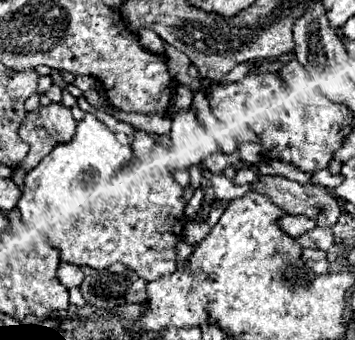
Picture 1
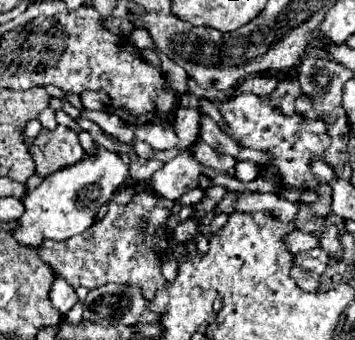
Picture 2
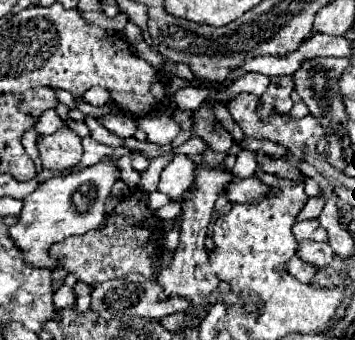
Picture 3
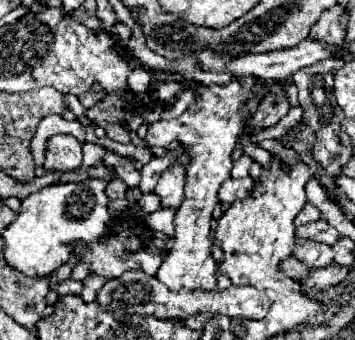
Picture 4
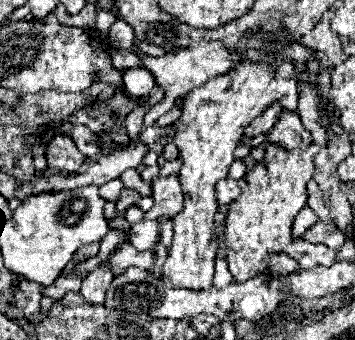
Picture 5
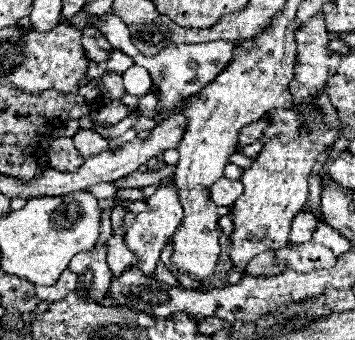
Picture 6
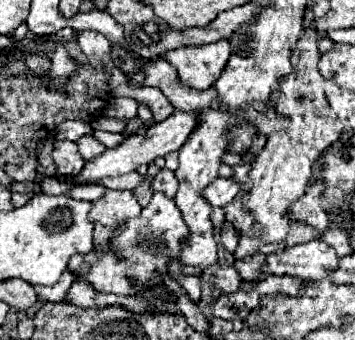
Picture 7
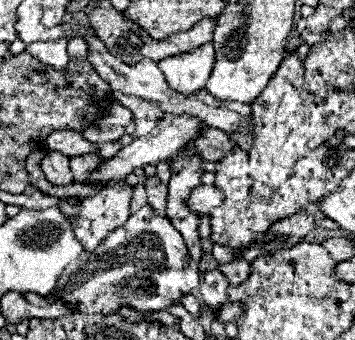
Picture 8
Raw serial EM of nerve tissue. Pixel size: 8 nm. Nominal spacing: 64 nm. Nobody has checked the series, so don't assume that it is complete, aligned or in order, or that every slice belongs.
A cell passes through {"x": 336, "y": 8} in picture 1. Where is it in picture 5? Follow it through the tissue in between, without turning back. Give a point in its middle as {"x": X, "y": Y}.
{"x": 322, "y": 41}

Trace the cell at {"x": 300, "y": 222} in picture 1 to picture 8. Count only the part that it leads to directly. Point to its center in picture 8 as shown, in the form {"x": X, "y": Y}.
{"x": 342, "y": 249}

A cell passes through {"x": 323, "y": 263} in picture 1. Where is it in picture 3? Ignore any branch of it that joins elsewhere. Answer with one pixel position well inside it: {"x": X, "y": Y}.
{"x": 301, "y": 271}

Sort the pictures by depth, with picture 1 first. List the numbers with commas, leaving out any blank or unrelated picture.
1, 2, 3, 4, 5, 6, 7, 8

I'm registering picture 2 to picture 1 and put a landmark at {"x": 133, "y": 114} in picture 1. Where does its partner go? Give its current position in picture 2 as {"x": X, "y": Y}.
{"x": 136, "y": 130}

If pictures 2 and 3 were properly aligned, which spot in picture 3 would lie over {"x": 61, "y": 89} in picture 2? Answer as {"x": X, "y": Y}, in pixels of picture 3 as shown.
{"x": 59, "y": 87}

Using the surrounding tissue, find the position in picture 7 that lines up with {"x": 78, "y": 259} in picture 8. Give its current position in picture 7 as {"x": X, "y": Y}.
{"x": 85, "y": 250}

